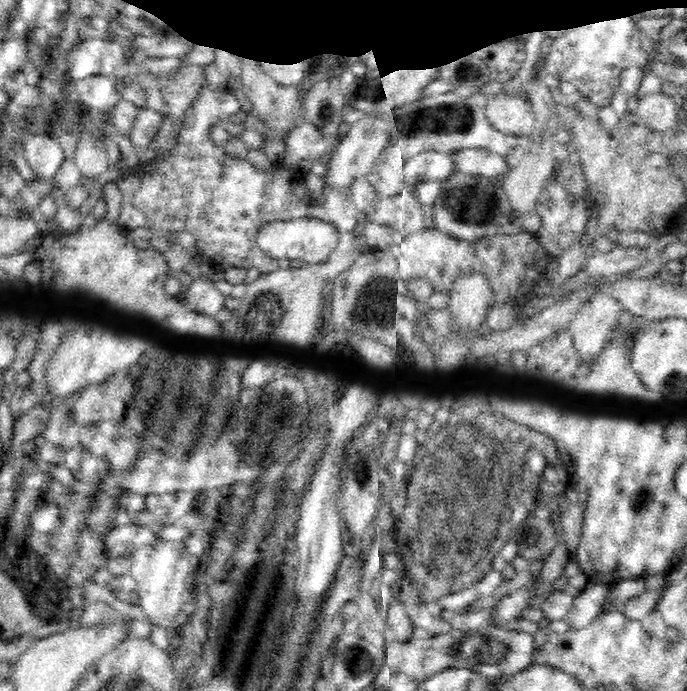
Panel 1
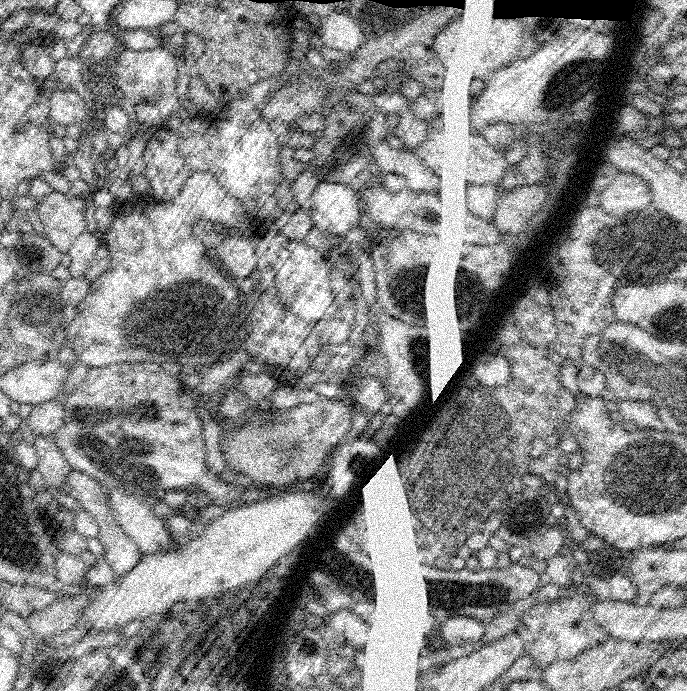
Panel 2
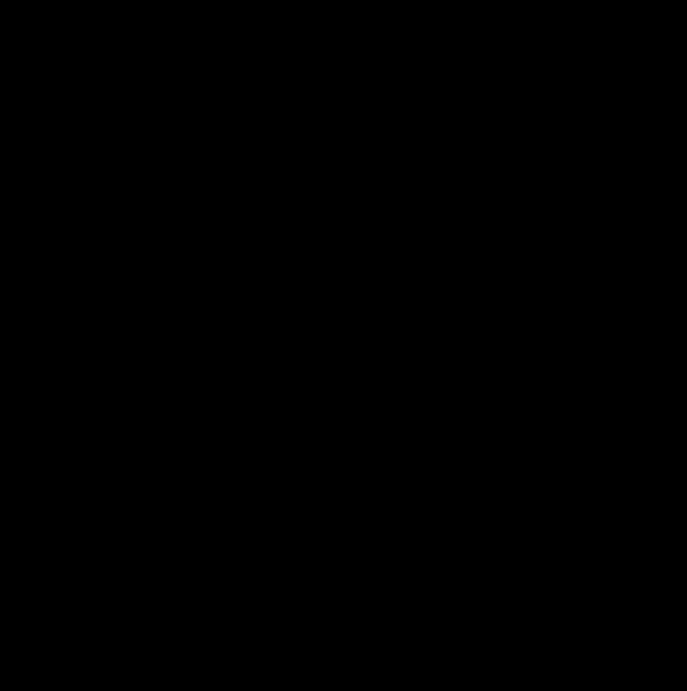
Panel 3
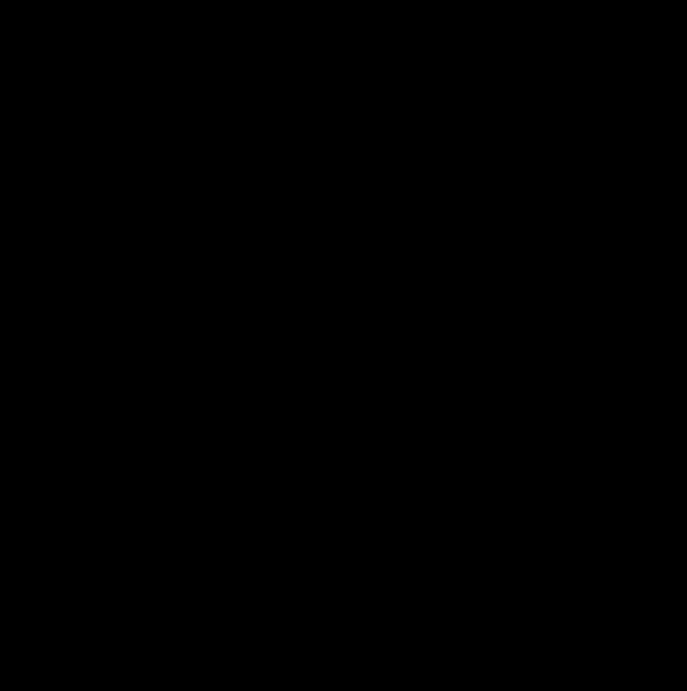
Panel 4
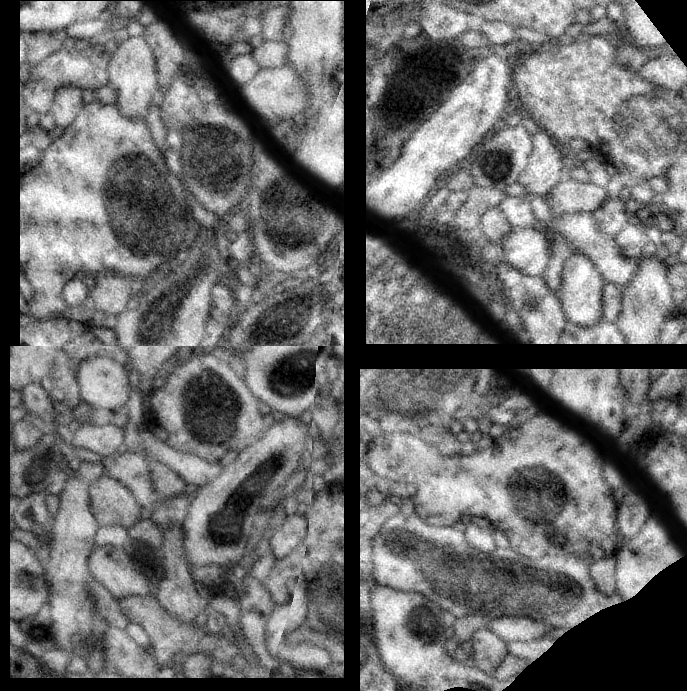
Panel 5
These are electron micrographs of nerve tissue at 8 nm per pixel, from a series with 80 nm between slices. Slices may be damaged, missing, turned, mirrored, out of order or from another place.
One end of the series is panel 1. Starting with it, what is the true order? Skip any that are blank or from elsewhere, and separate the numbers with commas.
1, 5, 2

